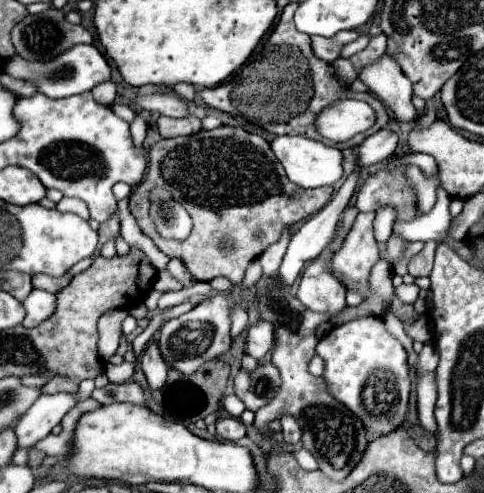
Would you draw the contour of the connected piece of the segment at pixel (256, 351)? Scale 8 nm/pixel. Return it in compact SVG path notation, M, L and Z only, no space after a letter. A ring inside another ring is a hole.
M257 321L255 325L249 325L243 333L245 351L255 357L257 361L263 359L273 349L273 325L267 321Z

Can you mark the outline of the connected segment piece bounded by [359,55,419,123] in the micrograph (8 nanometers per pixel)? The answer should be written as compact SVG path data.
M383 55L379 61L365 67L359 77L369 91L373 91L393 111L399 123L417 121L419 115L411 103L411 81L401 73L401 69L397 69L393 57Z

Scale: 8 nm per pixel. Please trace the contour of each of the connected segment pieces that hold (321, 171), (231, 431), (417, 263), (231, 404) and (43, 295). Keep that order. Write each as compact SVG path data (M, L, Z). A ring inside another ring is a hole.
M275 137L271 141L271 149L275 157L287 171L287 177L299 187L321 187L321 185L335 185L343 175L343 153L337 147L329 147L321 141L311 141L305 137Z
M233 417L219 419L215 425L217 425L217 437L225 441L239 441L241 437L247 435L247 427L239 419L233 419Z
M427 241L425 243L425 247L411 259L409 275L413 275L413 277L427 277L431 273L435 247L437 247L437 241Z
M227 395L227 397L223 397L223 409L227 409L233 417L239 417L245 411L245 405L235 395Z
M33 289L29 293L29 297L23 301L23 305L27 309L23 325L25 327L37 327L41 321L49 319L55 313L55 301L57 301L55 293L49 293L43 289Z

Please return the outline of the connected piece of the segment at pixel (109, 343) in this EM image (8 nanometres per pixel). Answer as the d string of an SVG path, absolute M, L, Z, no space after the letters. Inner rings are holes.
M111 309L99 317L97 333L99 333L99 355L107 361L119 347L121 339L121 323L129 315L129 309Z

